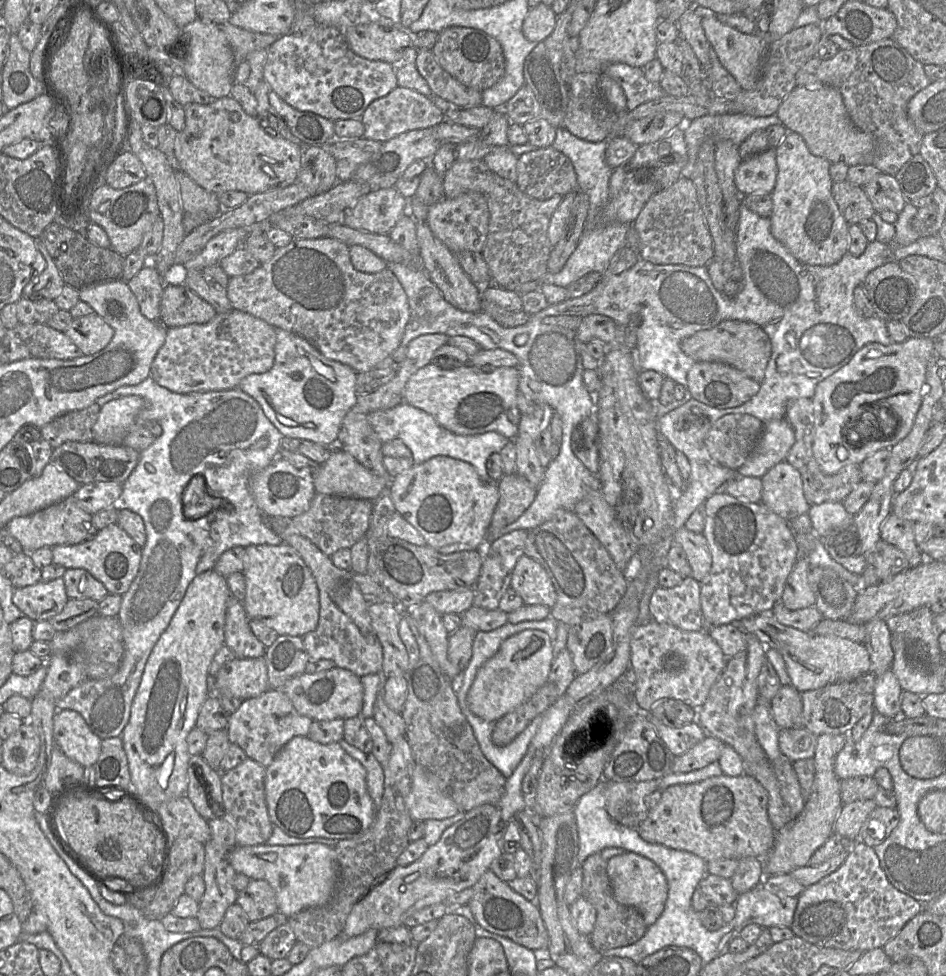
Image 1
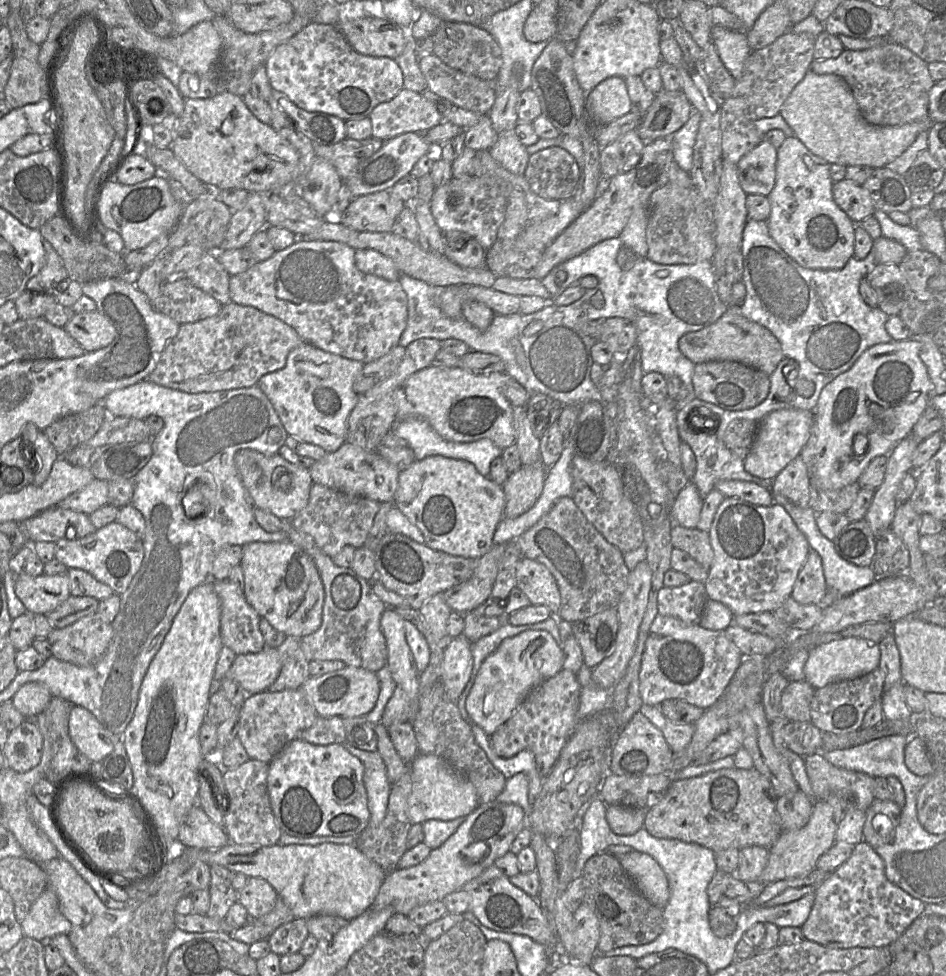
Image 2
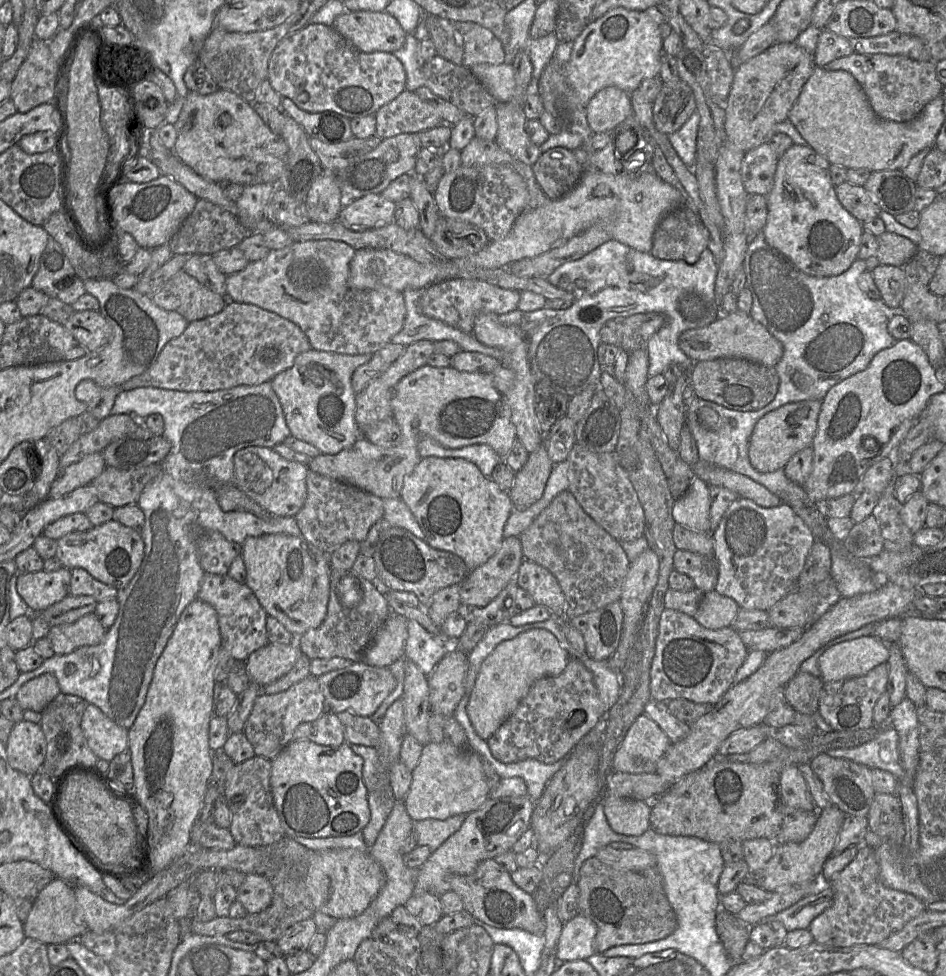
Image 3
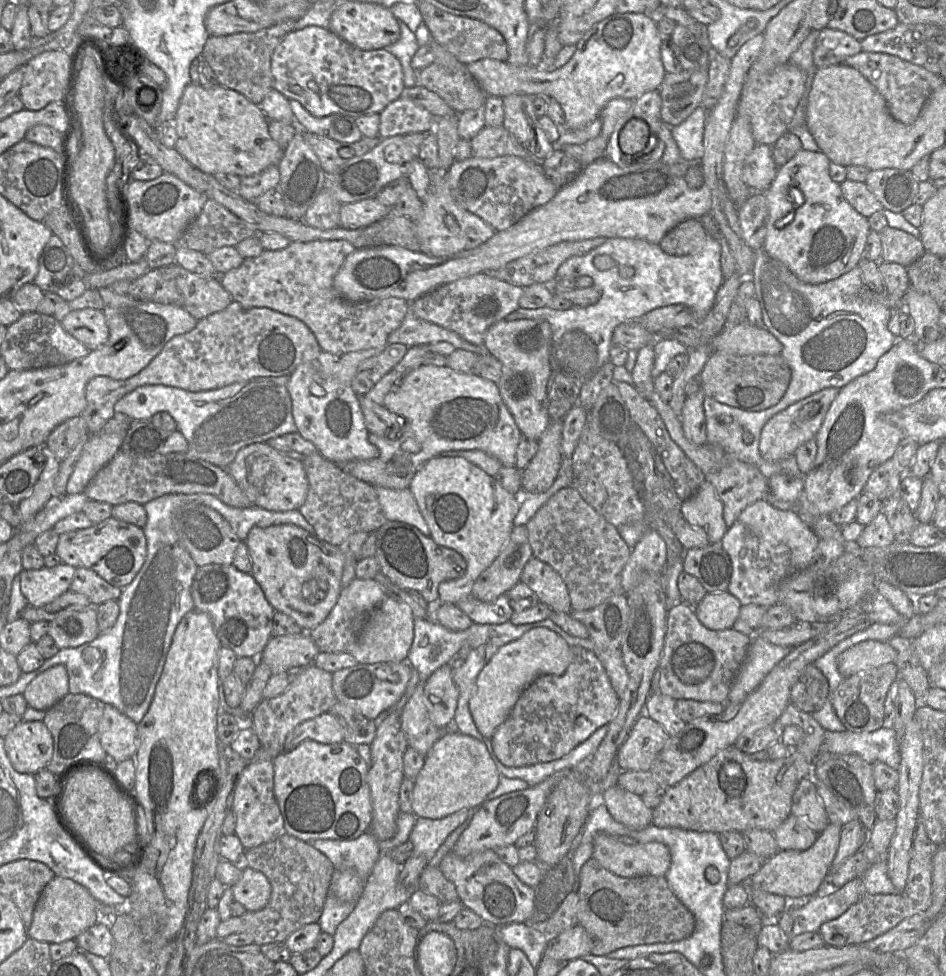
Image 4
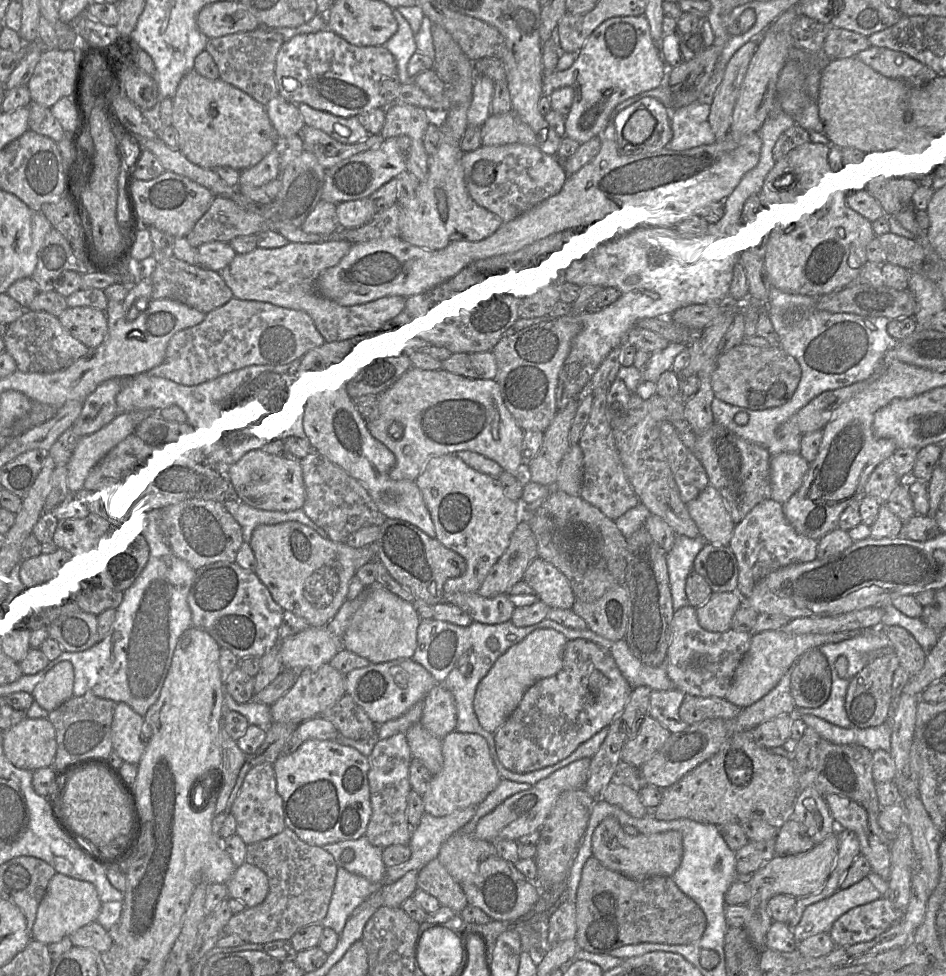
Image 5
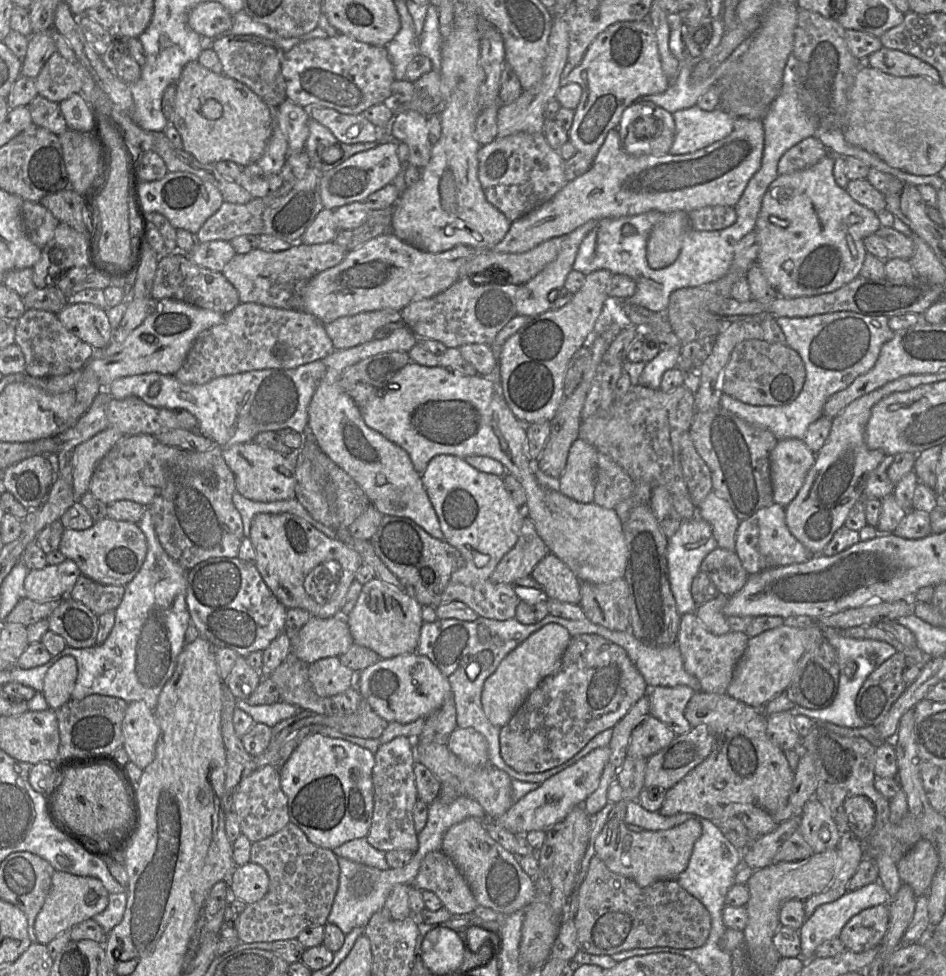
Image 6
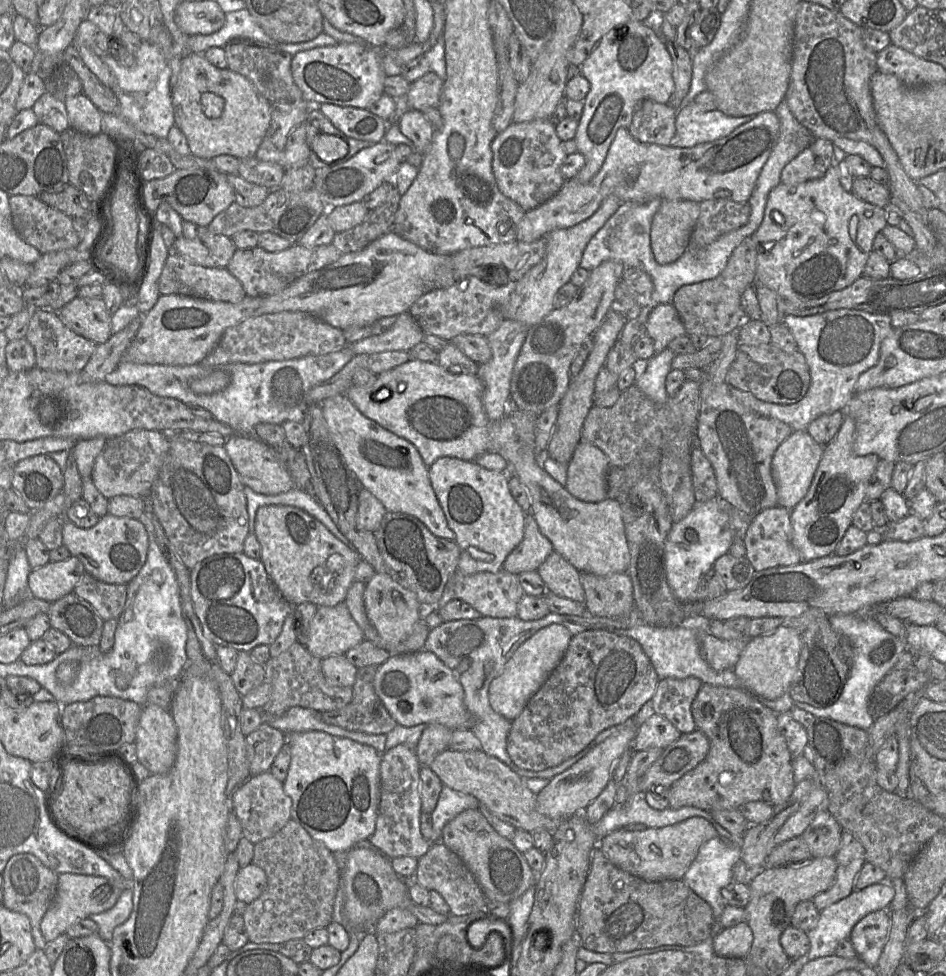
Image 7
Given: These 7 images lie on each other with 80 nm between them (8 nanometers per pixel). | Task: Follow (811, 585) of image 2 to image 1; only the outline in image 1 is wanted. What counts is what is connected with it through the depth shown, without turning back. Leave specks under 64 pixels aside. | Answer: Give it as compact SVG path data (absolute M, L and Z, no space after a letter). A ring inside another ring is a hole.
M807 556L800 557L789 573L780 599L789 610L798 610L815 605L815 595L808 583L810 563Z

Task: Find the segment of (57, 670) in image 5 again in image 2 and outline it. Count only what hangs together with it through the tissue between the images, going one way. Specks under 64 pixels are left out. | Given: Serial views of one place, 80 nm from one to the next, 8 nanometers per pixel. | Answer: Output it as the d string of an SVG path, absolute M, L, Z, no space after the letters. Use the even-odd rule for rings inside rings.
M29 682L18 689L11 701L24 717L32 717L44 712L52 697L42 682Z

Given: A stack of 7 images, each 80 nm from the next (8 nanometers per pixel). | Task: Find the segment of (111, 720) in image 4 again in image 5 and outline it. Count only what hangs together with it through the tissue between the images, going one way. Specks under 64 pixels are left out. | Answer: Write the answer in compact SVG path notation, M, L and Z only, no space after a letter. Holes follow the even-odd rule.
M124 702L116 703L111 726L113 750L124 762L139 763L145 750L143 724L144 716Z

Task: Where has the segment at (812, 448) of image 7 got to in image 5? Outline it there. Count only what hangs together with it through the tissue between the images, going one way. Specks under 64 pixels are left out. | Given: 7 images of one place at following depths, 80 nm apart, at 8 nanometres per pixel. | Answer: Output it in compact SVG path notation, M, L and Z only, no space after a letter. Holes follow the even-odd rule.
M780 453L771 456L771 499L783 504L802 485L810 463L799 453Z

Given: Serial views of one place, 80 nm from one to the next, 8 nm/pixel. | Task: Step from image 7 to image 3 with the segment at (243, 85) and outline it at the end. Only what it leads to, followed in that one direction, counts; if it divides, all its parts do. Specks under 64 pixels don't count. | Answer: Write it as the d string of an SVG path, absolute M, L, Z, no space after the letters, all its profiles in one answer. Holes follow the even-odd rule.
M221 88L208 95L189 91L173 126L176 131L173 152L199 176L217 183L228 180L243 186L262 183L278 186L288 146L235 93Z

